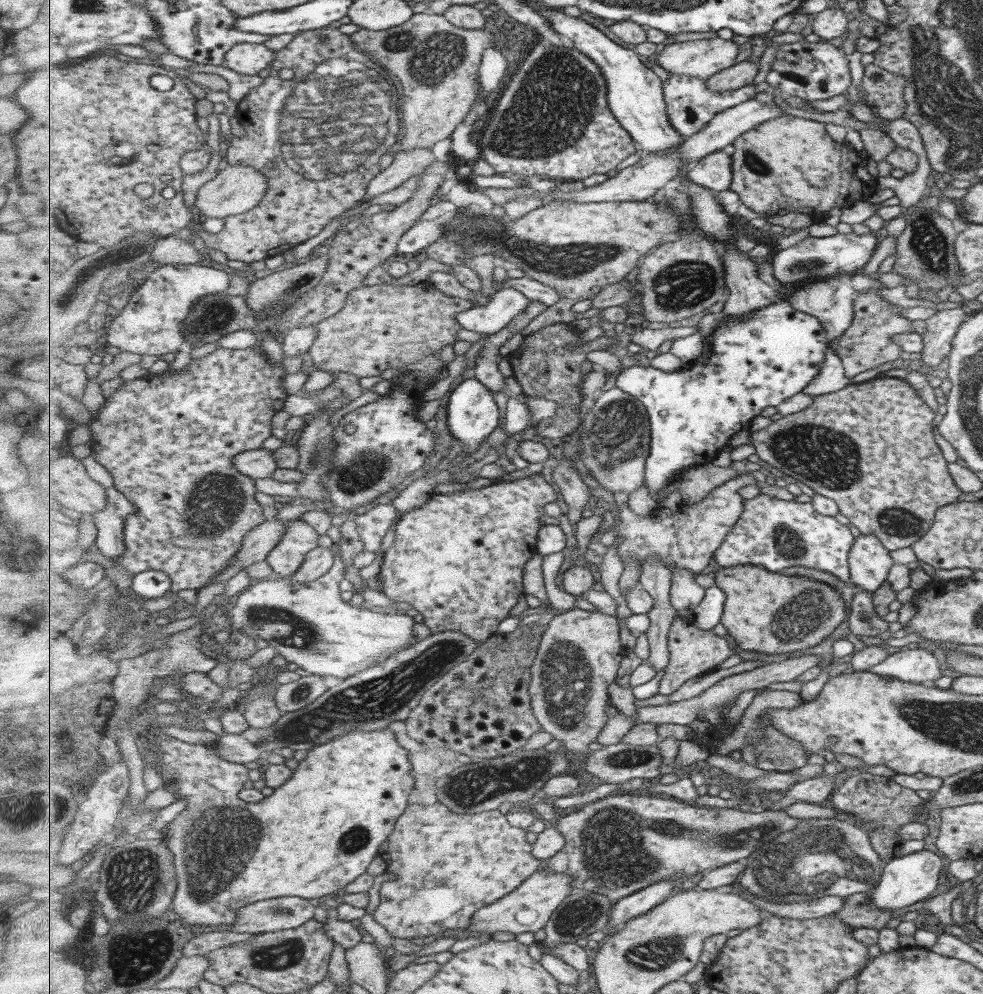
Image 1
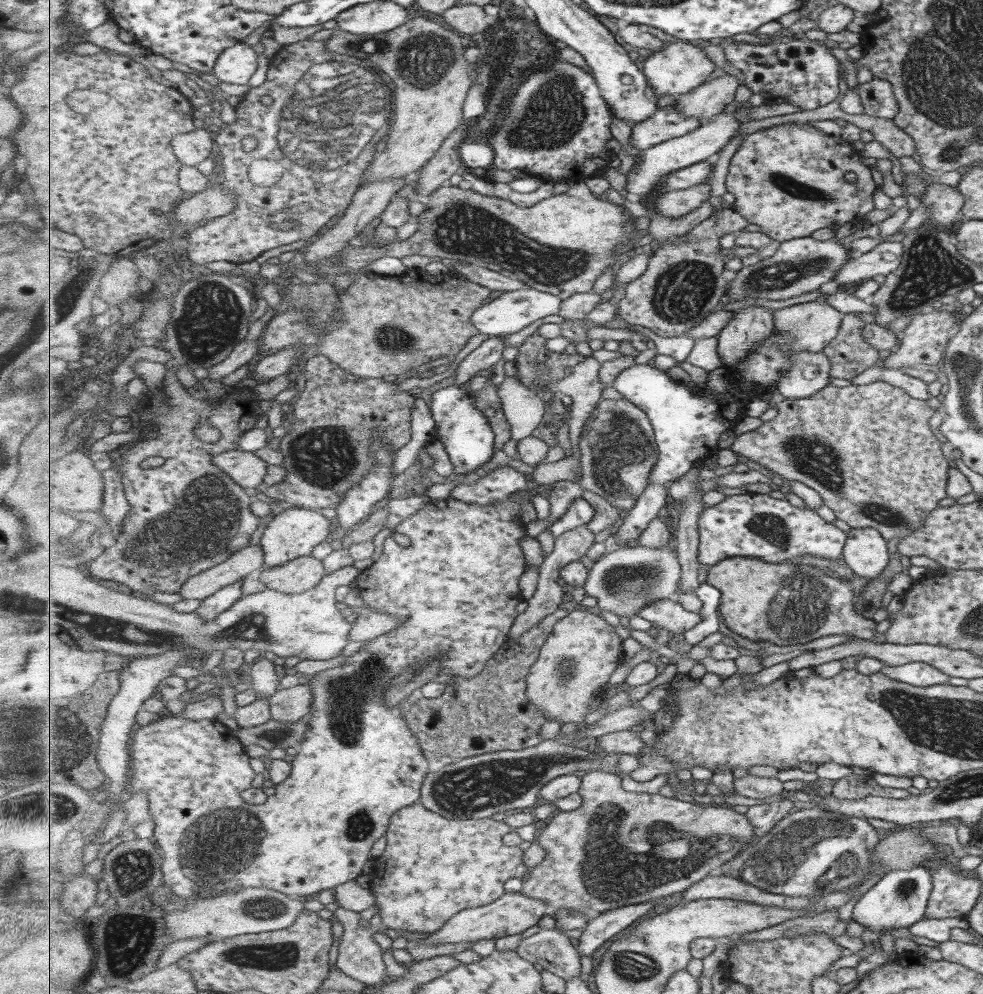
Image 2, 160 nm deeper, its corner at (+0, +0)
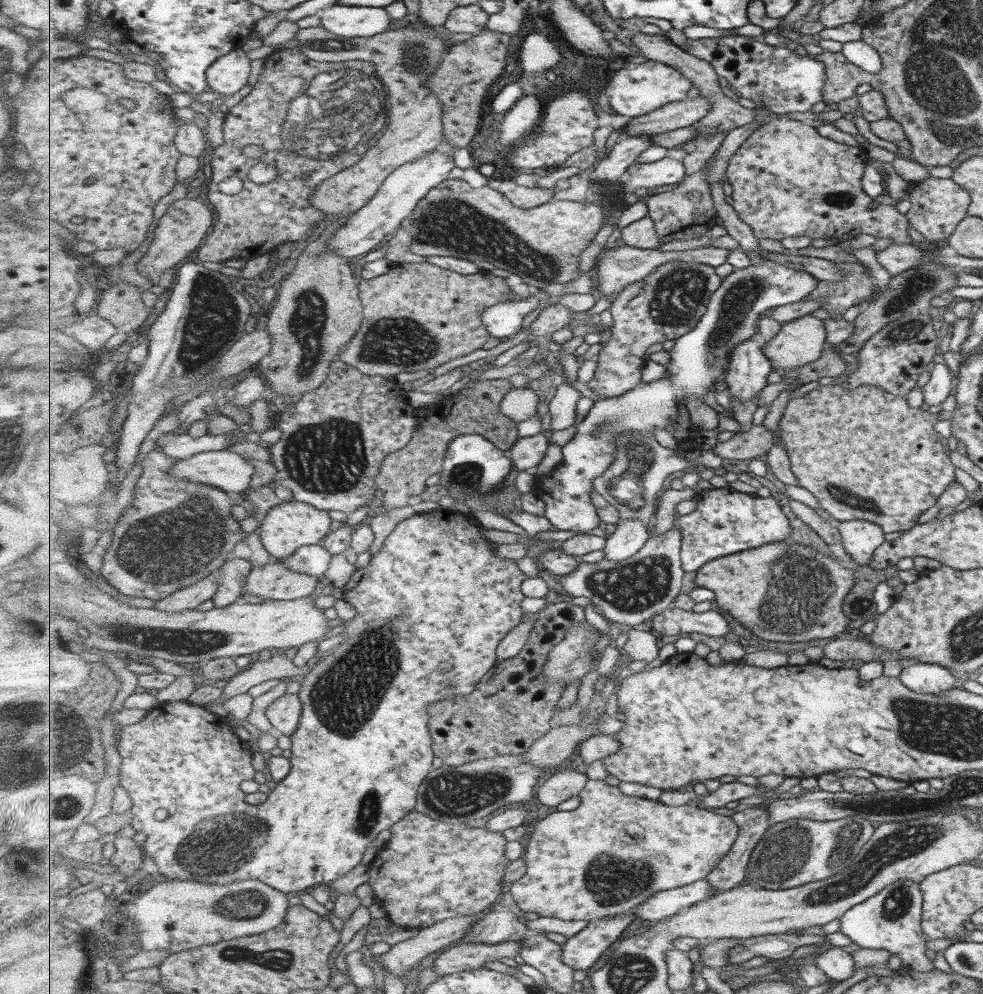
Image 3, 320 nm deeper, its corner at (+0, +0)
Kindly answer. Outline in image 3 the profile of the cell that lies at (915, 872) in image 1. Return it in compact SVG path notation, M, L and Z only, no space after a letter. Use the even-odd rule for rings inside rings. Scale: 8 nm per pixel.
M899 880L888 884L883 890L871 896L870 899L852 906L849 911L841 915L839 920L839 932L857 944L860 949L886 950L889 954L897 956L901 960L902 967L909 967L917 972L929 972L933 965L925 955L925 938L920 929L920 910L922 905L921 891L918 883L912 880Z

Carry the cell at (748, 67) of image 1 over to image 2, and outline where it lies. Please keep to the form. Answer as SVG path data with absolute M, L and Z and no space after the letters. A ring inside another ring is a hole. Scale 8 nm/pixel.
M727 74L704 83L701 87L676 98L676 108L686 117L711 120L723 113L725 106L735 100L739 80Z

